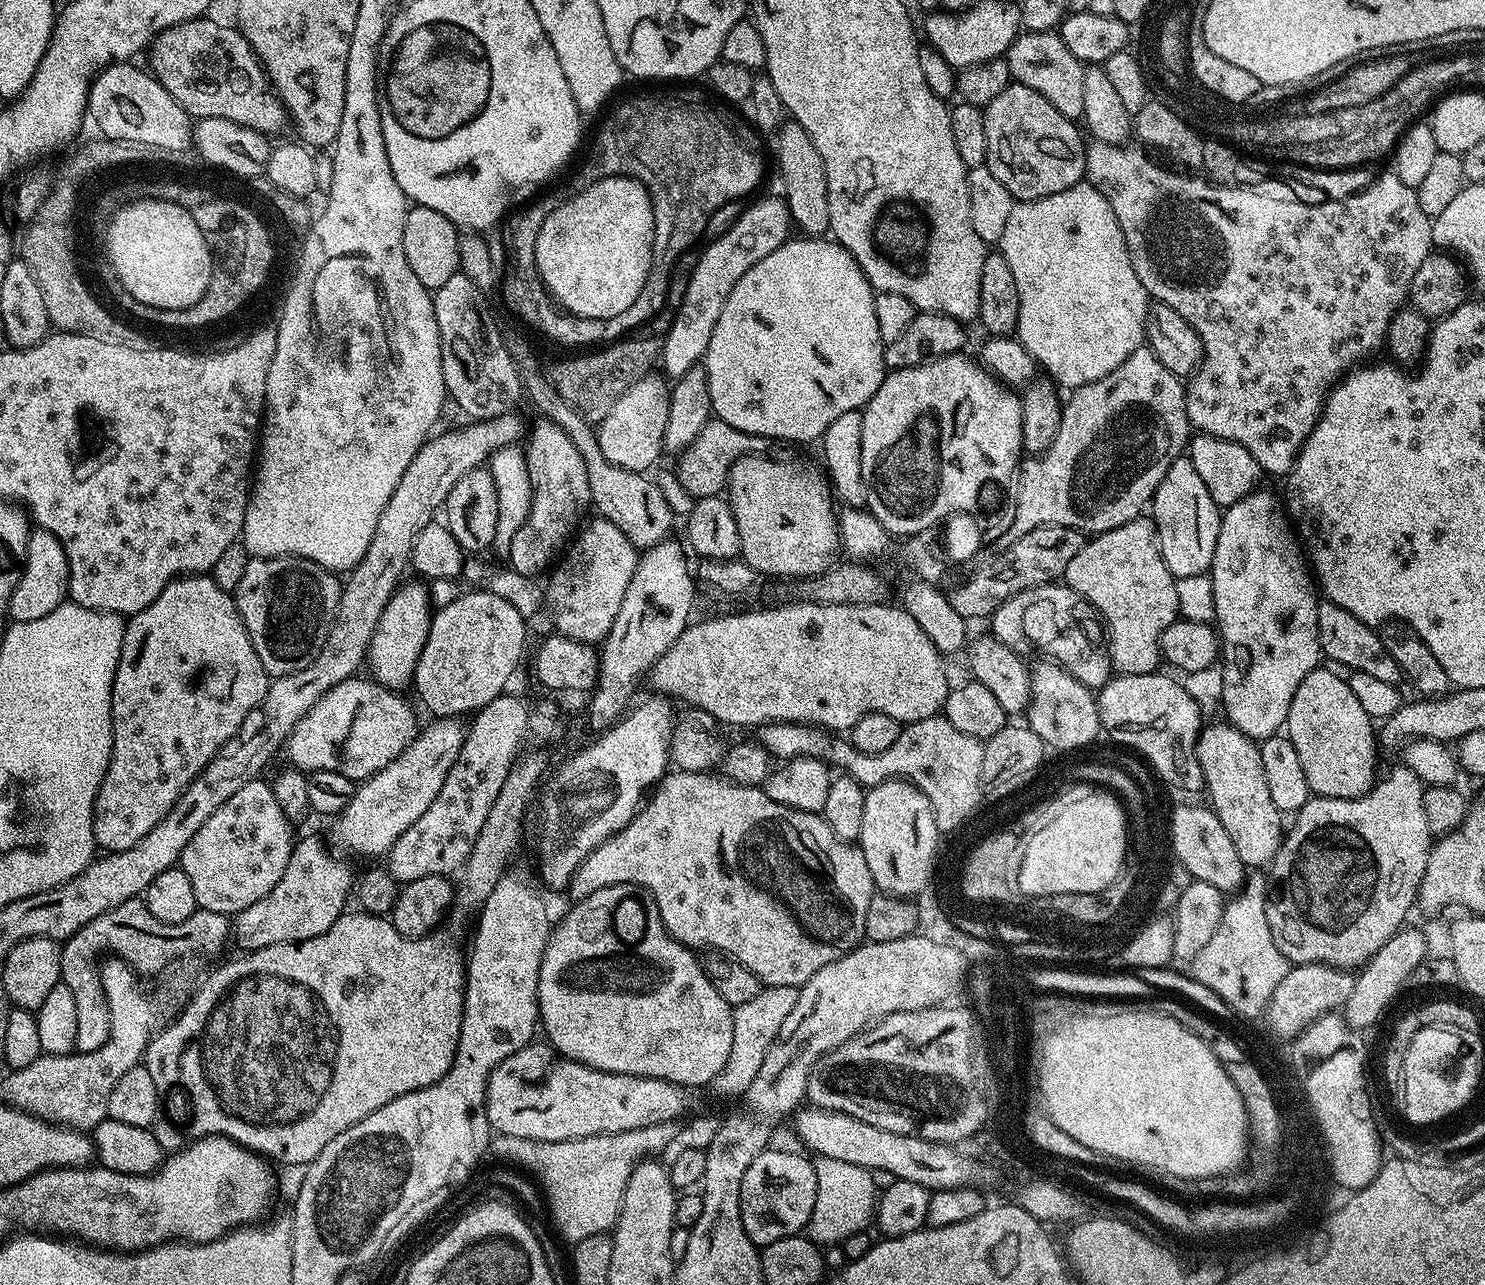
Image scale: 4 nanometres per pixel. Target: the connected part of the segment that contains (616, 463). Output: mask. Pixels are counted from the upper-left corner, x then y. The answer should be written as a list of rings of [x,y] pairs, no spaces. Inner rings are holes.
[[[645,374],[631,384],[626,394],[622,394],[622,398],[610,406],[610,414],[606,414],[598,426],[600,450],[613,468],[644,474],[665,451],[663,434],[666,432],[670,388],[668,384],[663,384],[665,381],[659,375],[652,375]]]

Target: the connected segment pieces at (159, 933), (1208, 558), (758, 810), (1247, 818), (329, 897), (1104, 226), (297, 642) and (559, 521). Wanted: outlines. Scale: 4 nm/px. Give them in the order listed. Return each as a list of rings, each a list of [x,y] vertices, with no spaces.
[[[140,898],[122,902],[114,910],[94,918],[94,922],[90,922],[86,926],[82,926],[82,930],[74,933],[69,940],[63,941],[60,949],[60,979],[63,984],[70,986],[70,994],[74,994],[74,1006],[78,1009],[76,1051],[93,1052],[98,1050],[98,1046],[102,1046],[108,1041],[108,1035],[112,1029],[110,1008],[105,1001],[104,991],[100,985],[100,970],[98,959],[96,960],[96,955],[100,951],[108,952],[104,954],[115,954],[119,959],[126,961],[137,973],[160,974],[171,965],[168,964],[171,960],[180,960],[183,956],[204,956],[207,952],[216,952],[227,940],[229,943],[230,920],[227,916],[201,908],[194,914],[190,914],[190,918],[186,918],[186,922],[167,924],[158,922],[158,918],[154,918],[154,914],[150,914],[150,910]]]
[[[1181,454],[1166,470],[1150,501],[1150,519],[1156,526],[1156,540],[1173,576],[1202,576],[1211,569],[1221,515],[1221,508],[1210,498],[1210,490],[1206,490],[1202,478],[1198,478],[1194,462]]]
[[[669,771],[655,785],[654,791],[651,793],[653,796],[650,797],[651,795],[649,795],[647,797],[646,803],[637,811],[636,817],[622,830],[613,832],[607,840],[603,840],[576,867],[576,871],[572,873],[572,878],[566,885],[566,892],[572,895],[571,899],[573,901],[577,901],[594,894],[594,890],[602,890],[608,886],[630,884],[636,890],[645,888],[652,895],[649,896],[651,903],[656,904],[660,921],[664,923],[664,929],[677,943],[685,946],[705,944],[706,947],[712,948],[708,950],[715,950],[717,953],[731,956],[742,966],[746,966],[746,970],[750,970],[756,975],[761,985],[769,988],[774,986],[799,988],[801,984],[804,984],[810,978],[814,978],[814,974],[818,974],[818,970],[822,970],[822,966],[842,958],[861,943],[864,936],[866,910],[870,906],[874,895],[872,875],[870,874],[870,868],[866,866],[866,858],[861,854],[855,843],[838,839],[834,834],[834,830],[830,830],[830,826],[824,821],[823,815],[815,812],[798,812],[793,808],[776,804],[764,793],[763,787],[750,784],[733,784],[727,778],[712,775],[708,772]]]
[[[1227,722],[1201,727],[1196,739],[1196,757],[1204,788],[1212,801],[1210,807],[1230,836],[1241,862],[1252,870],[1271,865],[1280,849],[1282,814],[1270,798],[1266,787],[1266,770],[1262,770],[1262,754],[1257,741],[1242,734]]]
[[[308,836],[305,840],[295,841],[290,862],[286,862],[286,870],[282,870],[282,878],[278,878],[278,886],[270,890],[266,898],[254,902],[254,906],[246,906],[246,910],[237,912],[234,917],[234,944],[245,953],[257,952],[266,946],[275,944],[293,944],[302,942],[306,938],[318,938],[318,934],[326,934],[330,926],[345,911],[344,899],[350,896],[350,884],[348,888],[348,868],[344,864],[332,864],[328,868],[328,885],[320,884],[312,864],[320,864],[324,858],[324,844],[316,836]]]
[[[1081,182],[1066,190],[1058,190],[1058,194],[1050,194],[1046,198],[1013,203],[1010,219],[1006,221],[1006,230],[1002,230],[998,250],[1006,258],[1014,274],[1014,286],[1018,286],[1018,322],[1014,333],[1015,339],[1020,341],[1021,346],[1031,354],[1032,359],[1043,371],[1045,368],[1053,376],[1051,379],[1057,385],[1060,383],[1062,387],[1068,388],[1067,390],[1075,390],[1090,382],[1098,382],[1098,378],[1106,378],[1106,374],[1118,370],[1118,366],[1122,366],[1122,362],[1126,362],[1126,358],[1130,358],[1130,354],[1134,354],[1134,350],[1138,350],[1145,343],[1150,315],[1150,297],[1134,270],[1126,246],[1126,238],[1122,234],[1122,226],[1118,226],[1118,218],[1110,202],[1093,184]]]
[[[301,556],[249,559],[234,599],[250,642],[269,677],[294,674],[314,662],[326,642],[326,634],[330,634],[341,587],[341,581],[328,569]]]
[[[540,418],[537,421],[528,436],[528,445],[522,448],[532,487],[530,510],[526,522],[518,534],[514,534],[514,542],[510,542],[510,550],[506,553],[507,563],[512,570],[535,578],[540,576],[539,572],[544,567],[549,567],[548,560],[557,559],[577,527],[576,519],[583,514],[584,507],[589,507],[592,499],[588,489],[588,471],[574,442],[570,442],[570,438],[553,420]]]

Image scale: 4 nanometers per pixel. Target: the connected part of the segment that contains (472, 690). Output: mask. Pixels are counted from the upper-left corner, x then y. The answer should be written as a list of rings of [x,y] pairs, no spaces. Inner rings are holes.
[[[476,588],[470,591],[474,592],[461,593],[454,602],[433,613],[426,645],[415,666],[413,687],[436,718],[460,718],[480,711],[507,689],[505,686],[522,658],[527,621],[510,602],[487,589]]]

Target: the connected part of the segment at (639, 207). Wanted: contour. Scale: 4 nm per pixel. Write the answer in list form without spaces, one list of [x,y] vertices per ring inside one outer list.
[[[631,176],[604,177],[588,188],[580,188],[577,193],[565,204],[556,204],[554,214],[538,234],[538,246],[534,246],[538,275],[565,313],[575,313],[585,320],[603,322],[628,310],[646,285],[655,236],[654,210],[648,189]]]

